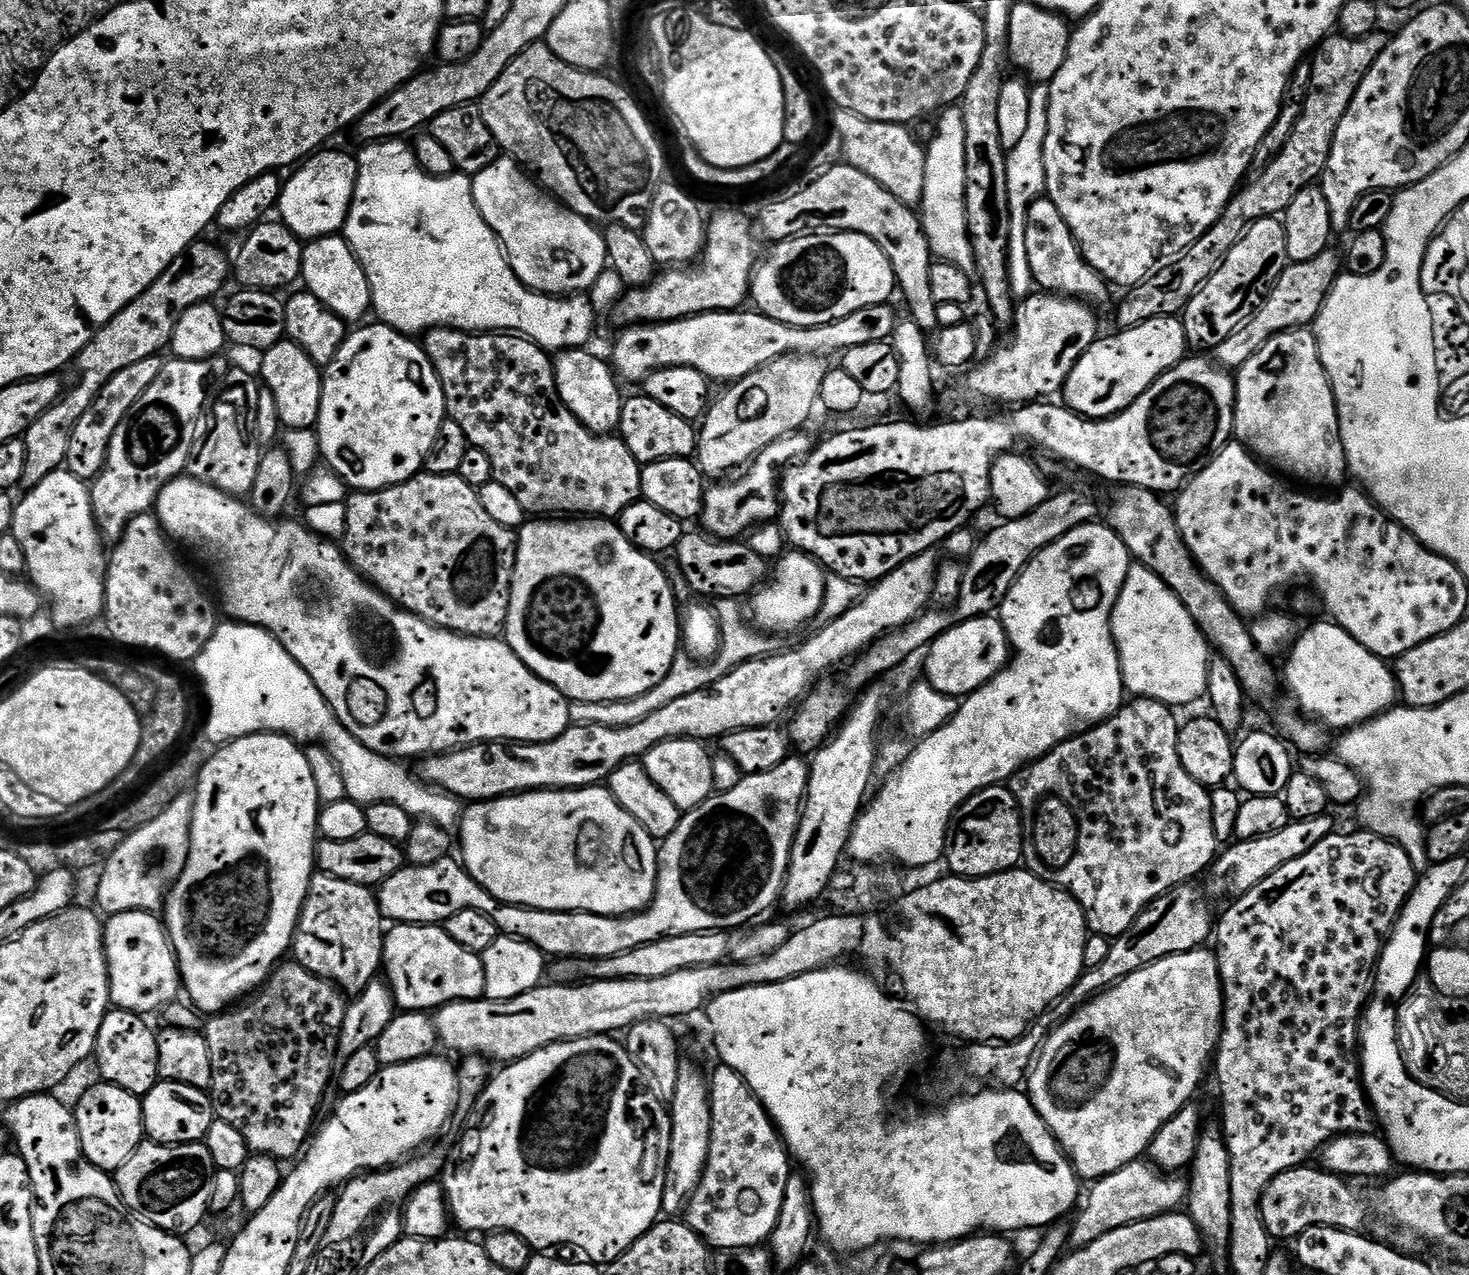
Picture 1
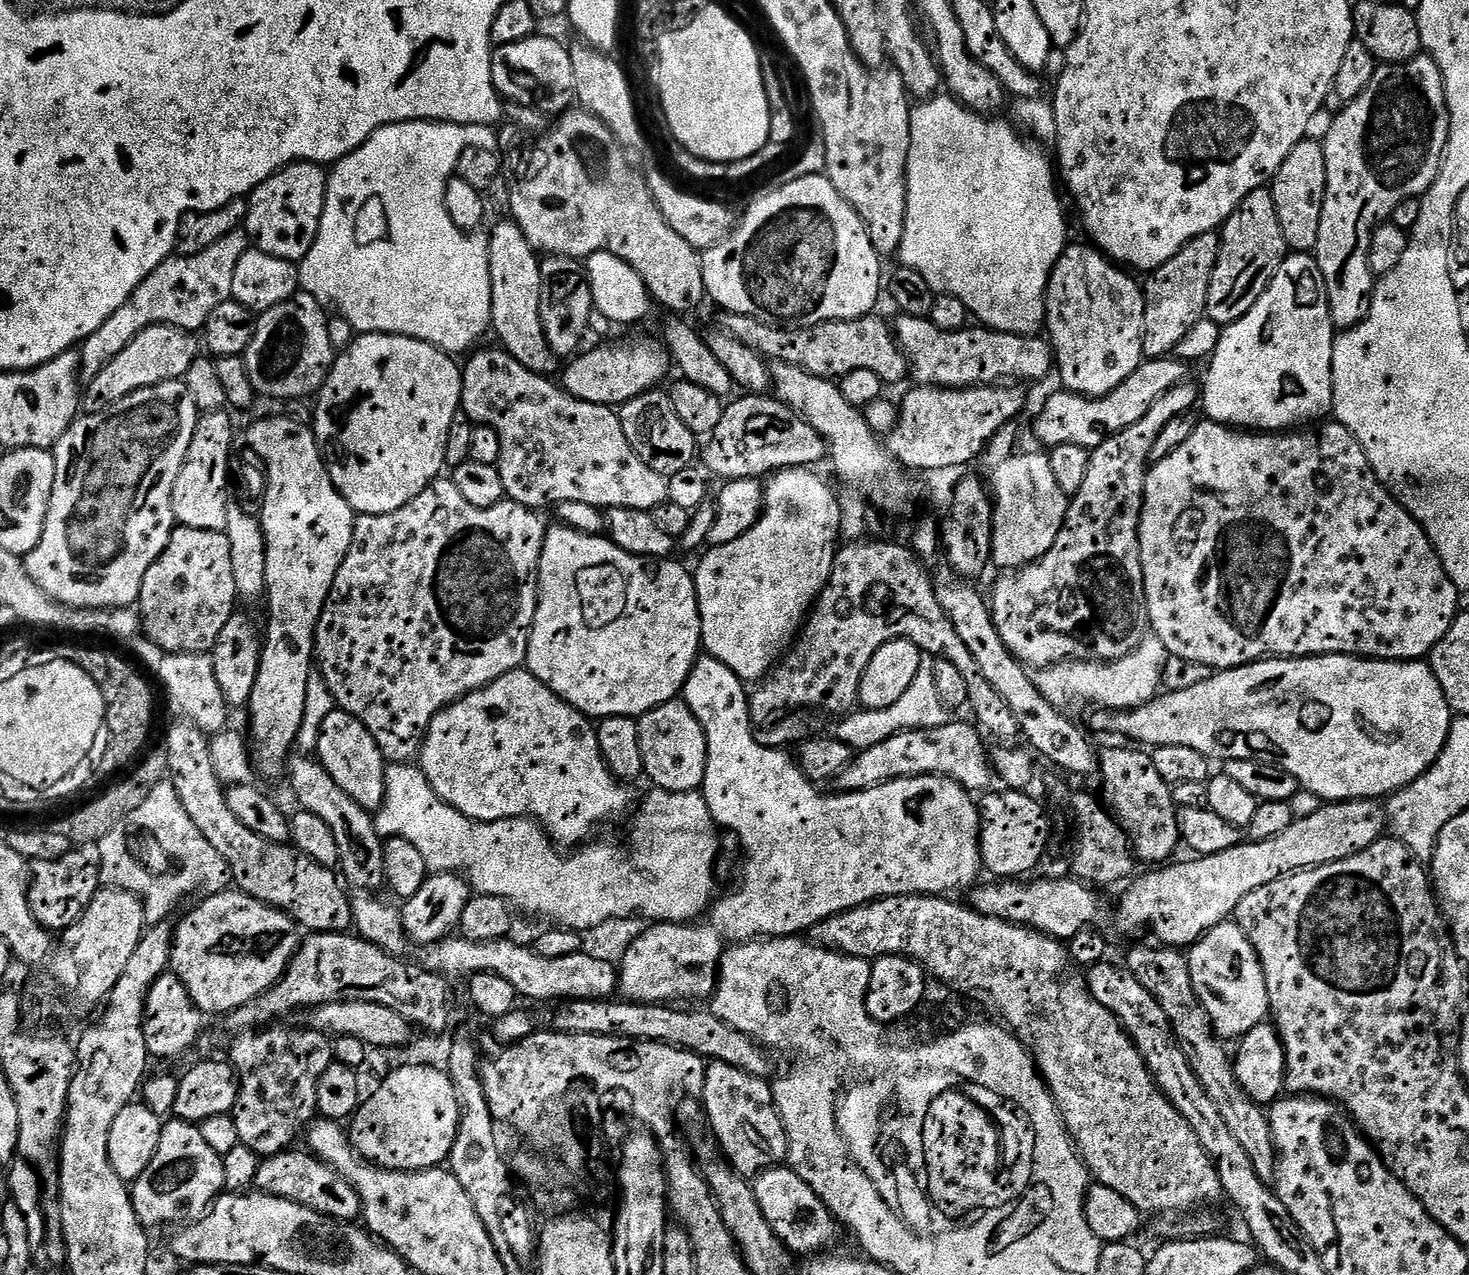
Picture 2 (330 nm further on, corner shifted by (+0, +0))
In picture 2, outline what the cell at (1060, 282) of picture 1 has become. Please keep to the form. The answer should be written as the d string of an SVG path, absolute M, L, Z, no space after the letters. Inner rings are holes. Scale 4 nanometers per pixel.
M1069 243L1058 258L1048 283L1046 301L1046 333L1054 353L1054 368L1060 372L1065 389L1080 396L1105 396L1110 394L1145 359L1144 355L1144 290L1135 275L1127 276L1123 267L1117 266L1099 248L1091 243Z

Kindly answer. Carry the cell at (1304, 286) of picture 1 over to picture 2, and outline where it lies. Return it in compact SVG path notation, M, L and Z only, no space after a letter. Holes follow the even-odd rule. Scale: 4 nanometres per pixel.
M1192 382L1179 384L1167 392L1134 426L1126 426L1118 434L1106 438L1091 449L1090 470L1082 481L1082 490L1071 497L1062 530L1050 550L1035 564L999 573L990 595L994 626L1002 634L1002 642L1010 654L1029 669L1044 670L1066 660L1098 660L1111 662L1128 656L1144 640L1149 639L1148 607L1140 557L1140 519L1144 509L1146 478L1152 460L1152 447L1178 414L1186 414L1197 407L1202 392Z

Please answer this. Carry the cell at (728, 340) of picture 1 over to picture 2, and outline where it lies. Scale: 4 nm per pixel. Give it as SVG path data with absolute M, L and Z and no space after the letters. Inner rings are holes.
M624 340L621 344L604 342L601 348L581 351L564 372L563 391L591 404L609 406L622 405L643 392L653 391L663 385L660 383L668 372L668 364L670 368L669 349L657 340Z

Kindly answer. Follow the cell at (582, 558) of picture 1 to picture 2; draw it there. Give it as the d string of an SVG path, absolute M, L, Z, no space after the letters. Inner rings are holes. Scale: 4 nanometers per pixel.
M563 526L549 527L544 534L542 558L540 559L540 593L536 603L536 613L532 629L528 635L527 671L534 673L554 694L561 696L570 706L589 718L607 718L610 716L631 716L639 718L650 710L666 702L677 699L684 691L684 684L690 678L694 662L702 655L702 622L700 621L700 603L696 597L696 581L693 573L688 572L676 561L676 558L653 558L635 556L619 548L607 535L591 536L582 534L573 528Z

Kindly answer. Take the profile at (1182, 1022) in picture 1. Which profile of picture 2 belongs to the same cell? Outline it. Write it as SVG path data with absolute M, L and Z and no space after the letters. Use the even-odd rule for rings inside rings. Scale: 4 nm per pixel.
M1235 922L1214 926L1187 949L1194 990L1206 1006L1217 1036L1242 1038L1270 1016L1266 978L1254 946Z

